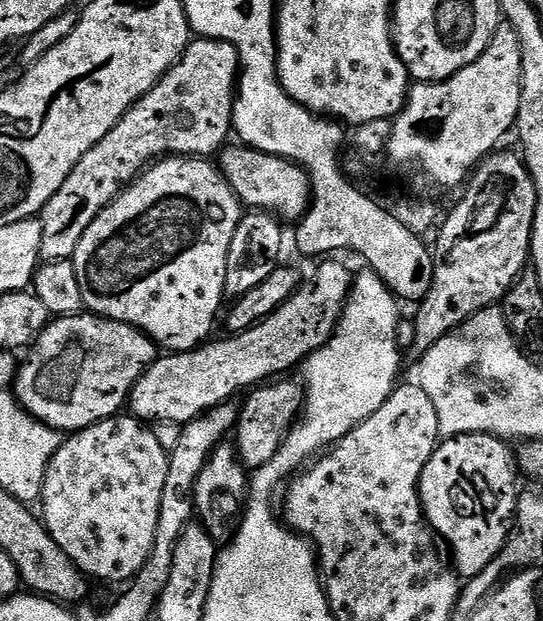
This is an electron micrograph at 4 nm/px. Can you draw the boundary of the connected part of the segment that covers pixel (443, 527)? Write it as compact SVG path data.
M452 435L440 442L421 473L419 500L423 502L423 513L432 532L438 533L441 539L443 534L444 541L451 546L453 566L464 580L477 577L489 561L498 557L513 530L521 494L521 471L515 468L516 452L514 455L507 447L510 446L497 435Z

